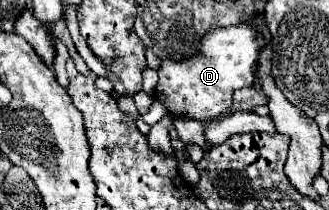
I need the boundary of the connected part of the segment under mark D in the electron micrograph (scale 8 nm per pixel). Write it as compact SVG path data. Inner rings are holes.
M227 26L207 32L193 56L185 60L163 58L157 68L159 82L155 86L155 100L159 100L173 118L211 120L231 106L231 94L237 88L253 86L255 62L263 48L263 38L251 26Z

